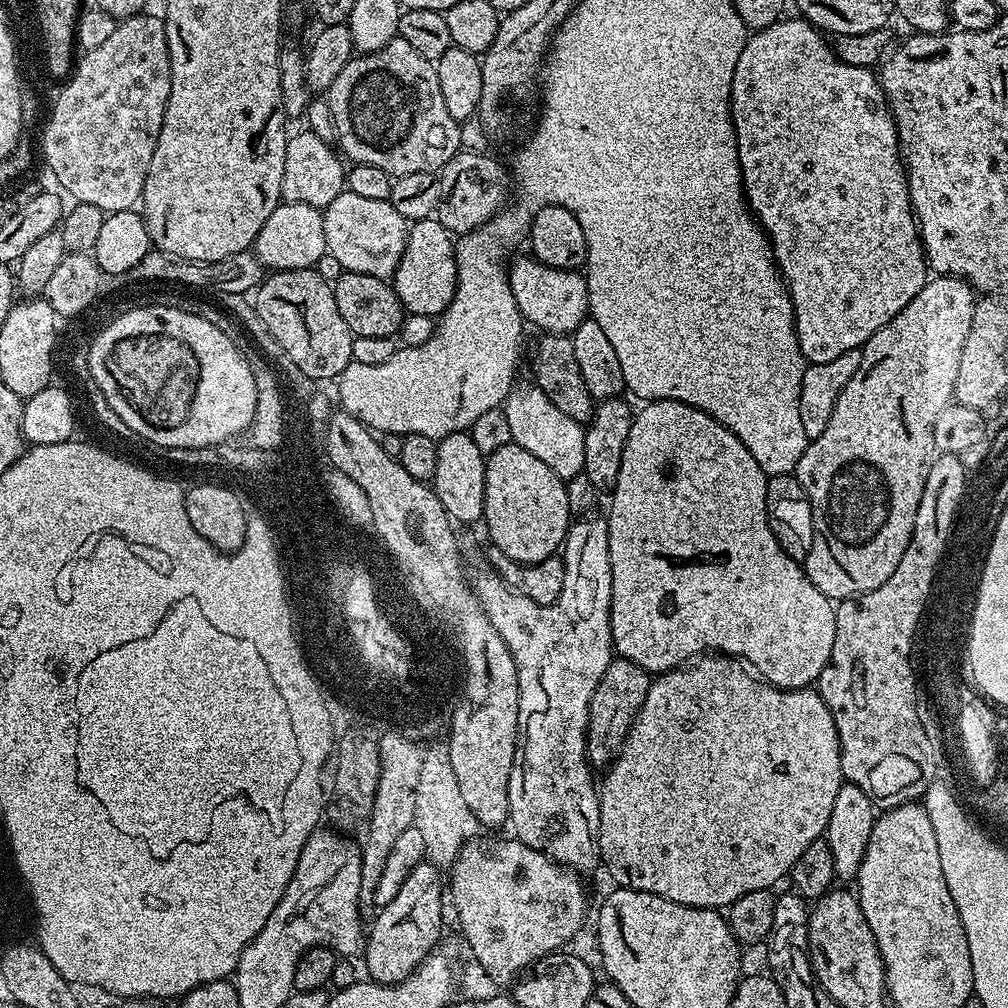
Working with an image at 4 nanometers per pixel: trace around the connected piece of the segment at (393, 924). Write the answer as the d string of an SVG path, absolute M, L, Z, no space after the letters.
M427 862L414 866L402 890L384 908L375 913L376 921L366 932L362 961L377 984L397 984L409 976L437 947L440 927L444 924L446 884L440 881L441 869Z

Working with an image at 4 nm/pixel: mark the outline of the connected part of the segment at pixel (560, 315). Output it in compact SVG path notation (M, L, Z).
M525 254L507 265L510 290L514 294L514 302L520 315L529 325L552 336L571 336L573 330L588 315L588 281L580 270L552 268L541 260Z

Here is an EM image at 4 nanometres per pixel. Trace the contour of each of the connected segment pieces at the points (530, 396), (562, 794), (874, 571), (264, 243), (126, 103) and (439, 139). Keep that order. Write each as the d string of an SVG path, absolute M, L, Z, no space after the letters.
M527 383L524 386L515 385L502 405L511 441L541 459L554 474L567 482L583 473L585 427L559 410L543 390L533 383Z
M580 518L569 527L568 538L562 545L562 559L566 578L562 586L562 594L552 604L535 604L530 598L515 592L502 577L494 571L485 570L474 576L474 587L476 597L480 600L480 605L486 610L490 622L494 622L494 630L502 634L502 642L510 650L514 658L514 666L517 670L518 678L518 726L520 727L519 740L517 742L516 757L513 762L513 770L510 773L509 782L509 816L510 827L512 826L515 839L522 841L526 846L530 846L539 852L545 852L551 860L558 864L563 864L566 868L571 868L577 874L592 872L597 867L601 867L600 859L600 797L597 785L592 785L593 769L588 762L586 754L586 730L588 729L588 707L590 706L590 694L594 686L598 686L598 678L606 674L606 666L614 659L614 649L612 647L612 627L610 626L610 598L612 597L612 579L610 578L610 546L608 545L608 522L607 519L590 520L592 518Z
M933 275L906 302L906 306L897 316L890 318L882 330L875 332L860 349L862 362L858 362L858 370L854 370L854 378L846 382L842 394L838 394L838 402L834 406L834 414L830 414L830 423L826 430L818 434L818 438L808 441L806 450L798 462L795 478L806 490L808 501L812 507L812 521L814 522L814 538L810 554L802 561L802 567L808 573L810 582L822 590L833 602L841 600L855 600L857 596L866 594L870 590L878 590L890 574L894 574L898 562L902 562L902 554L906 554L906 546L910 546L910 538L914 534L914 518L918 518L918 502L922 502L922 490L926 490L926 478L930 474L932 461L938 453L934 446L934 422L938 422L938 414L946 410L946 406L954 400L954 382L958 382L958 365L962 363L962 346L966 346L966 334L970 334L970 318L974 314L977 297L972 285L967 284L957 276Z
M282 202L274 210L274 214L266 218L266 226L258 230L258 238L254 245L256 259L265 269L272 272L315 268L318 258L326 255L327 250L323 211L314 206L306 206L302 202Z
M137 14L127 19L121 19L117 23L114 34L110 34L110 38L106 38L106 42L102 42L102 46L84 52L81 57L81 60L79 57L74 71L63 85L65 88L57 94L56 101L52 104L52 113L48 116L48 125L44 128L44 160L48 163L53 178L73 196L71 198L73 201L98 206L98 210L102 210L106 214L126 212L135 209L141 203L146 186L146 174L150 170L150 158L154 158L154 146L158 146L158 134L162 130L162 118L166 114L166 106L170 98L172 75L170 74L170 54L166 42L164 21L156 14Z
M397 38L391 40L386 46L382 46L382 50L353 55L351 62L346 66L342 66L342 74L338 74L338 78L334 78L334 82L329 86L326 99L329 104L330 114L333 116L333 124L336 127L335 143L338 145L339 151L352 164L378 166L378 170L386 170L386 174L393 178L405 176L406 174L418 174L419 172L439 173L440 169L446 166L446 162L450 162L450 158L454 158L454 154L461 151L462 128L458 121L450 118L450 113L446 110L446 102L442 102L442 90L438 86L435 63L422 58L422 54L418 54L418 50L414 50L414 46L410 46L410 42L405 40Z

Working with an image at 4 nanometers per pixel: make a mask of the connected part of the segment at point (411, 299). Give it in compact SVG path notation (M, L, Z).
M434 218L417 220L408 229L408 241L390 283L405 313L438 318L452 305L456 293L456 246L452 233Z

